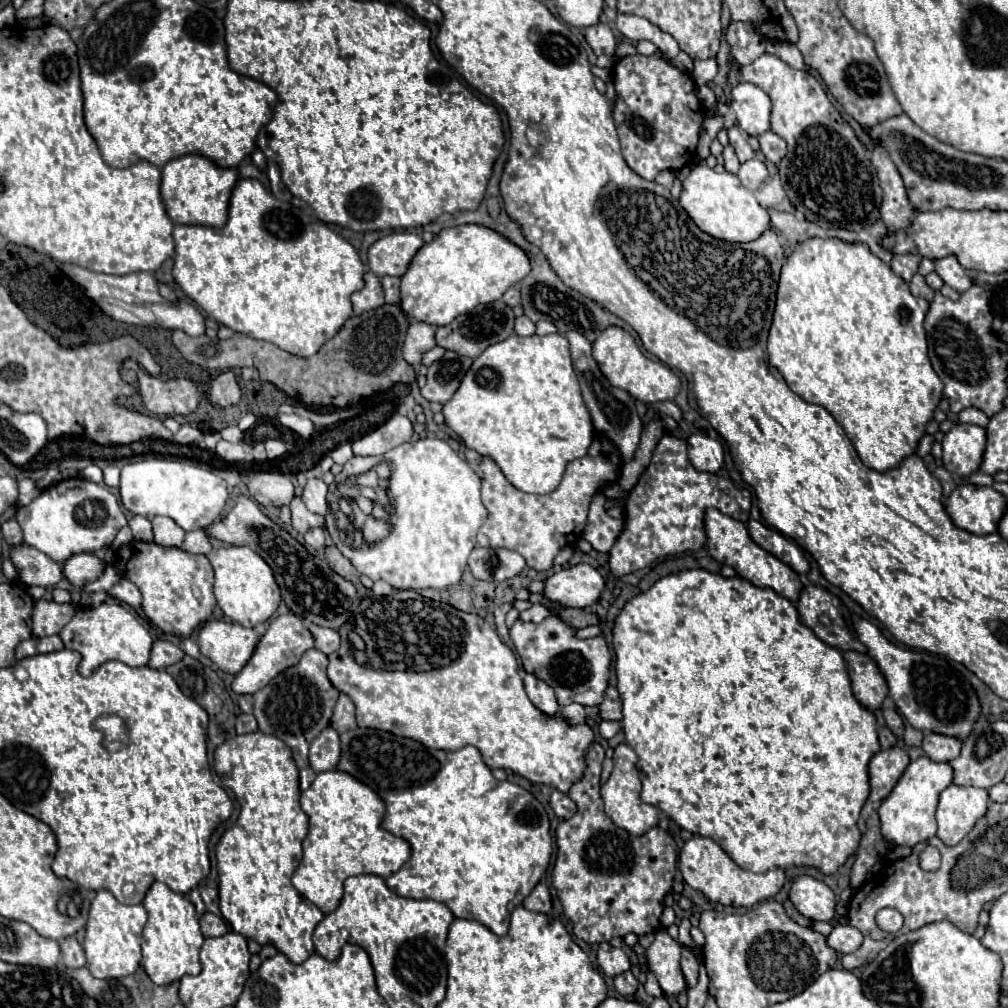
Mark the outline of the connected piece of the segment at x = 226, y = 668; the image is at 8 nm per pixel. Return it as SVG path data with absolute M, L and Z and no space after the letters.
M208 620L200 632L198 632L198 648L202 656L210 658L222 672L238 674L244 668L244 662L252 656L252 650L256 648L256 642L260 636L252 628L244 628L238 622L224 622L224 620Z

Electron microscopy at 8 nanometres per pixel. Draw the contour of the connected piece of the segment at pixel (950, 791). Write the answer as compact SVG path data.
M948 786L940 794L936 822L938 822L938 838L946 846L956 846L974 824L988 810L988 792L980 788L966 786Z

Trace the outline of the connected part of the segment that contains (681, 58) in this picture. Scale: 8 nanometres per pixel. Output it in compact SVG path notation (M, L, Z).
M680 51L675 58L670 59L670 63L688 73L692 73L694 68L693 60L684 51Z

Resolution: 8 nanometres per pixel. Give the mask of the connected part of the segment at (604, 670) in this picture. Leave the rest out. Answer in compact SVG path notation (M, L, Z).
M548 616L540 624L516 620L510 628L510 638L522 658L524 670L546 682L556 692L560 706L572 702L582 706L598 706L602 702L610 676L610 650L602 636L580 640L576 638L576 628L564 624L556 616Z

